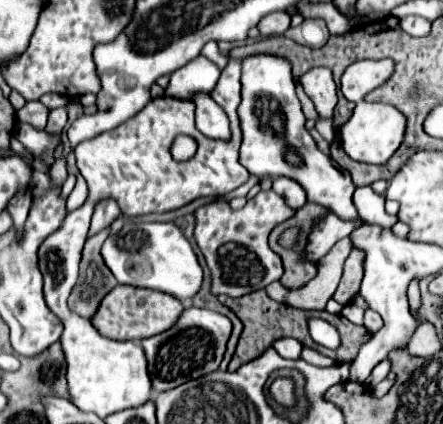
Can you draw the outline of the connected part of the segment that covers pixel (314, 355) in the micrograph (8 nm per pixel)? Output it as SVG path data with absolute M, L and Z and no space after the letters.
M306 346L302 348L300 358L317 367L329 367L335 363L333 359L316 352L314 348L306 348Z

